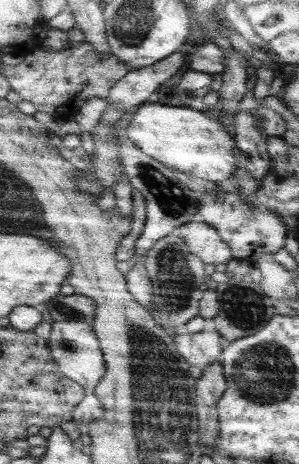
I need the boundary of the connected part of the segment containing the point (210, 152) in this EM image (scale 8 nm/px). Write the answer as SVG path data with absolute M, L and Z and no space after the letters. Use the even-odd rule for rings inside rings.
M144 102L132 112L125 136L133 146L159 164L203 180L221 182L229 178L237 167L233 137L219 124L218 118L211 118L189 106Z

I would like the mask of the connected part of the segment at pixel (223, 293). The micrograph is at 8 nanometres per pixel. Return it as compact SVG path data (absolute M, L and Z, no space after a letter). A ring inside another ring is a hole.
M227 274L226 282L219 282L214 288L217 295L219 310L213 317L215 332L225 338L227 342L233 342L241 336L249 336L250 333L257 332L263 324L267 324L271 317L275 315L275 307L270 298L261 292L259 285L252 282L239 280L235 282L231 274Z

